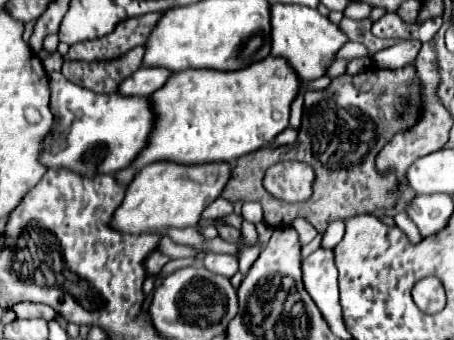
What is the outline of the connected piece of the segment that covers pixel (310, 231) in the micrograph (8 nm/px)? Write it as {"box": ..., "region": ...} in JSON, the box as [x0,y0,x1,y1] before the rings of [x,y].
{"box":[291,218,317,244],"region":[[[295,218],[295,220],[291,222],[291,226],[299,232],[299,240],[301,240],[301,244],[309,244],[309,242],[317,236],[317,230],[313,228],[313,224],[311,224],[309,220]]]}

